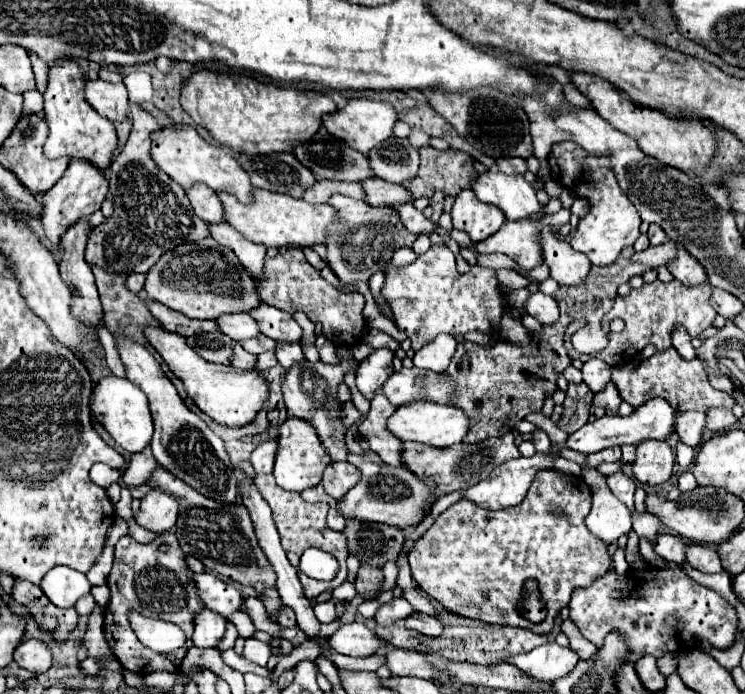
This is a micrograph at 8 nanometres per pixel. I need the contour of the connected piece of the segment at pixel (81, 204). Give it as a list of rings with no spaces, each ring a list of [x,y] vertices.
[[[71,160],[65,174],[59,178],[59,182],[41,196],[41,204],[43,204],[43,212],[41,212],[41,224],[45,228],[45,236],[51,240],[51,244],[55,248],[59,248],[61,244],[61,236],[81,218],[91,216],[95,210],[101,208],[101,202],[105,200],[109,190],[109,182],[103,176],[103,172],[99,172],[95,166],[81,162],[81,160]]]

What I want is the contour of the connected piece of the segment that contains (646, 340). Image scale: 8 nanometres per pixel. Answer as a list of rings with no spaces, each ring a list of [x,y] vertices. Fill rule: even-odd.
[[[655,280],[651,284],[643,284],[641,288],[631,290],[627,296],[617,296],[613,308],[603,316],[601,326],[605,330],[609,330],[609,324],[613,318],[623,318],[623,322],[625,322],[623,332],[611,334],[609,346],[603,352],[581,355],[573,350],[571,336],[575,330],[585,326],[585,320],[573,320],[565,330],[567,354],[571,360],[580,360],[583,363],[595,356],[609,366],[617,366],[625,360],[633,360],[647,344],[655,344],[659,352],[667,350],[671,346],[671,328],[675,324],[683,324],[689,334],[701,334],[705,328],[711,326],[717,312],[709,304],[709,294],[711,294],[711,284],[707,284],[707,282],[699,284],[699,286],[683,286],[679,280],[671,280],[671,282]]]

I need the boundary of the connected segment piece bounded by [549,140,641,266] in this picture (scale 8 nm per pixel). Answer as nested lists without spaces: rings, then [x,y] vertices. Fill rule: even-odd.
[[[567,140],[551,148],[549,164],[551,164],[551,176],[555,182],[561,182],[575,196],[585,198],[591,204],[589,214],[579,220],[579,226],[571,238],[571,246],[583,252],[591,260],[591,264],[599,264],[599,266],[613,264],[617,256],[621,254],[621,250],[625,246],[635,244],[635,240],[639,238],[641,216],[631,204],[631,200],[623,196],[623,190],[619,188],[617,178],[611,170],[611,158],[607,156],[597,158],[593,154],[587,154],[575,142]]]

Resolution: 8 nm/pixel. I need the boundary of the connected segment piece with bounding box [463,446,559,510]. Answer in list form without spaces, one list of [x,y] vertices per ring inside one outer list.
[[[551,446],[547,452],[537,452],[535,456],[531,458],[517,458],[517,460],[509,460],[505,464],[499,464],[487,480],[471,486],[465,490],[465,496],[463,498],[469,498],[473,500],[477,506],[481,508],[487,508],[487,510],[501,510],[501,508],[509,508],[509,506],[517,506],[523,502],[533,478],[537,472],[541,470],[551,470],[553,468],[553,462],[555,458],[559,456],[559,448],[557,446]]]

